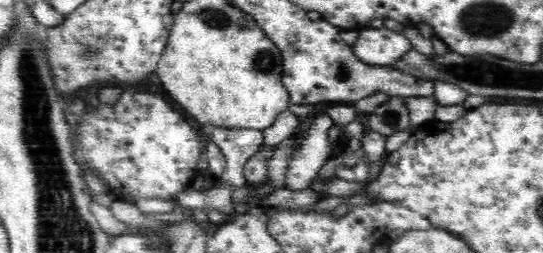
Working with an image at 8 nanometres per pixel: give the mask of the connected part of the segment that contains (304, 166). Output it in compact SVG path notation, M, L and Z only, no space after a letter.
M320 111L309 121L285 173L285 188L304 190L312 185L320 168L329 160L328 130L334 126L333 121L324 111Z

